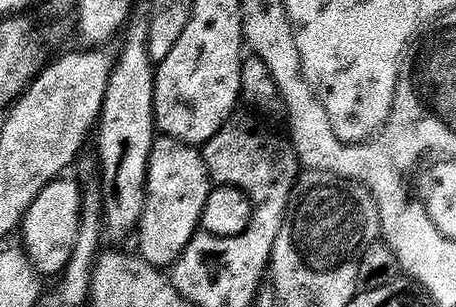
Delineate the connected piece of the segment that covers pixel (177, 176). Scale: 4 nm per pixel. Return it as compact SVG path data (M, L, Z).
M165 135L155 140L147 165L146 202L136 230L137 252L143 261L161 271L177 264L190 240L199 232L211 190L210 172L195 146Z

